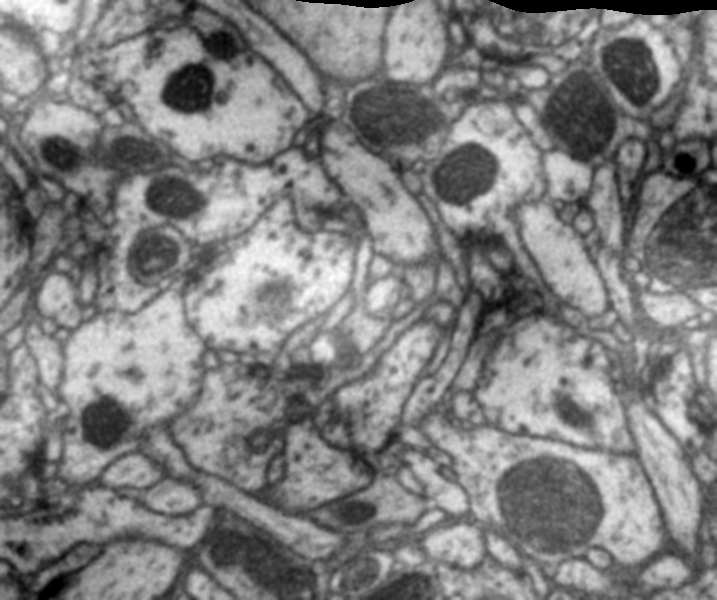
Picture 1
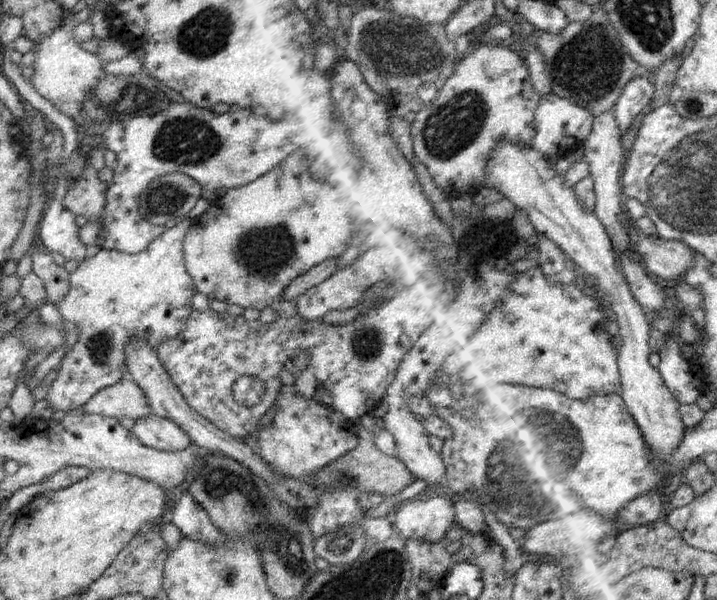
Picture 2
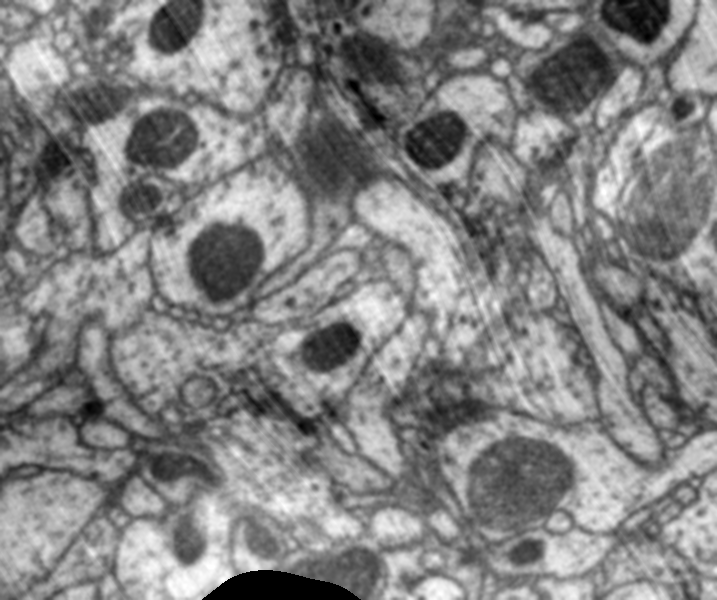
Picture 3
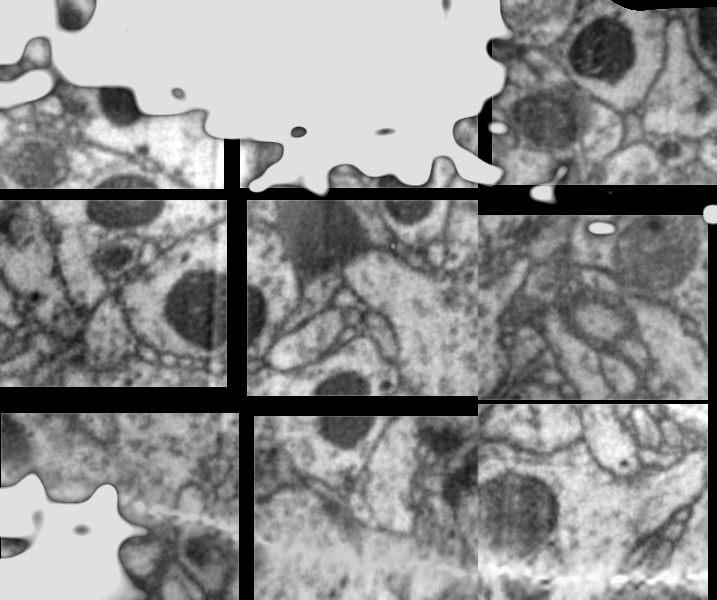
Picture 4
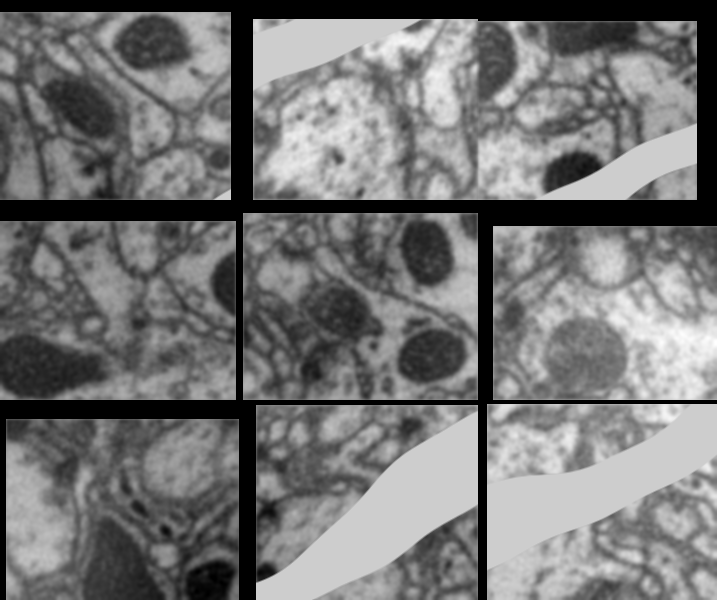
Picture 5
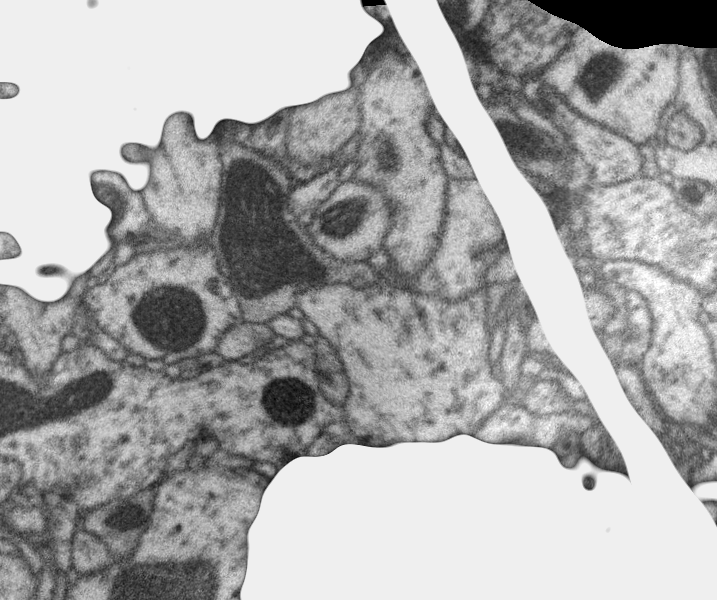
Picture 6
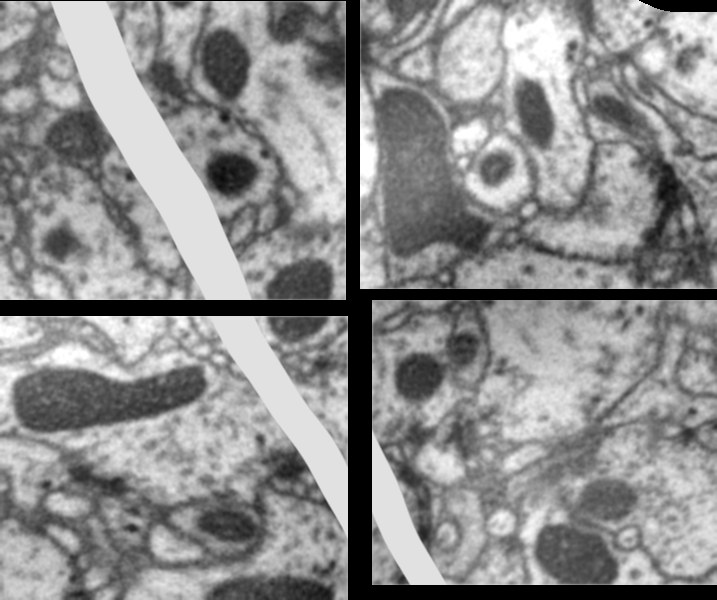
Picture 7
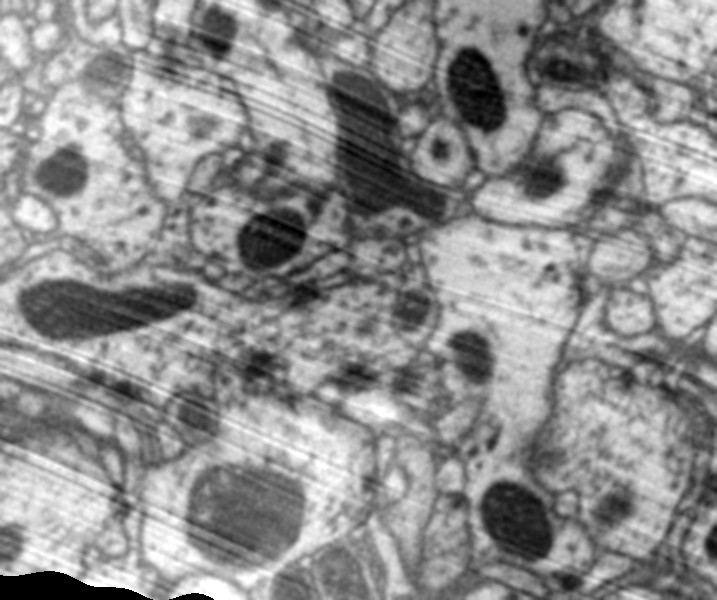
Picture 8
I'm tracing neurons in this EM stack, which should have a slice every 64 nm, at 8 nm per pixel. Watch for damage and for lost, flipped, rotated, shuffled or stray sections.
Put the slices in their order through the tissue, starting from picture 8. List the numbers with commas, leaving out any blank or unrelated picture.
8, 7, 6, 5, 4, 3, 2, 1

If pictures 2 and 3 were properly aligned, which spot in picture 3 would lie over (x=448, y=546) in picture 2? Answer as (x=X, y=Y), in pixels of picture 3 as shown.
(x=425, y=561)

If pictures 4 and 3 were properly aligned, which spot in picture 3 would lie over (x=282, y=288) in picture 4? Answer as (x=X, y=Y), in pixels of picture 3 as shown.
(x=283, y=235)

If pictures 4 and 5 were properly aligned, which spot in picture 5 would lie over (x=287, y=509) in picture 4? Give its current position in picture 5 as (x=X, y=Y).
(x=344, y=93)

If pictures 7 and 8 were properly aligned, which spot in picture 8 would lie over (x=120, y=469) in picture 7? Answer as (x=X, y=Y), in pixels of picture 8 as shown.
(x=134, y=376)

